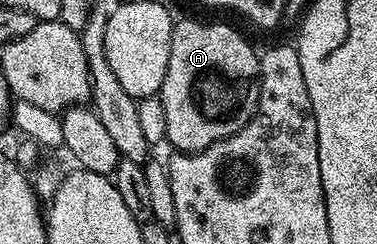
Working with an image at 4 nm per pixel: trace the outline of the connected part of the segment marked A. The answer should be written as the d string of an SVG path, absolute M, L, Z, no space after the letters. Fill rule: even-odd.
M179 18L172 29L172 49L168 53L168 73L164 73L164 85L160 98L164 105L164 113L168 117L168 129L165 142L171 143L178 153L193 153L208 149L221 139L232 137L256 113L258 108L257 82L234 83L237 79L253 80L260 71L260 55L254 47L234 27L226 23L201 23L198 19Z

